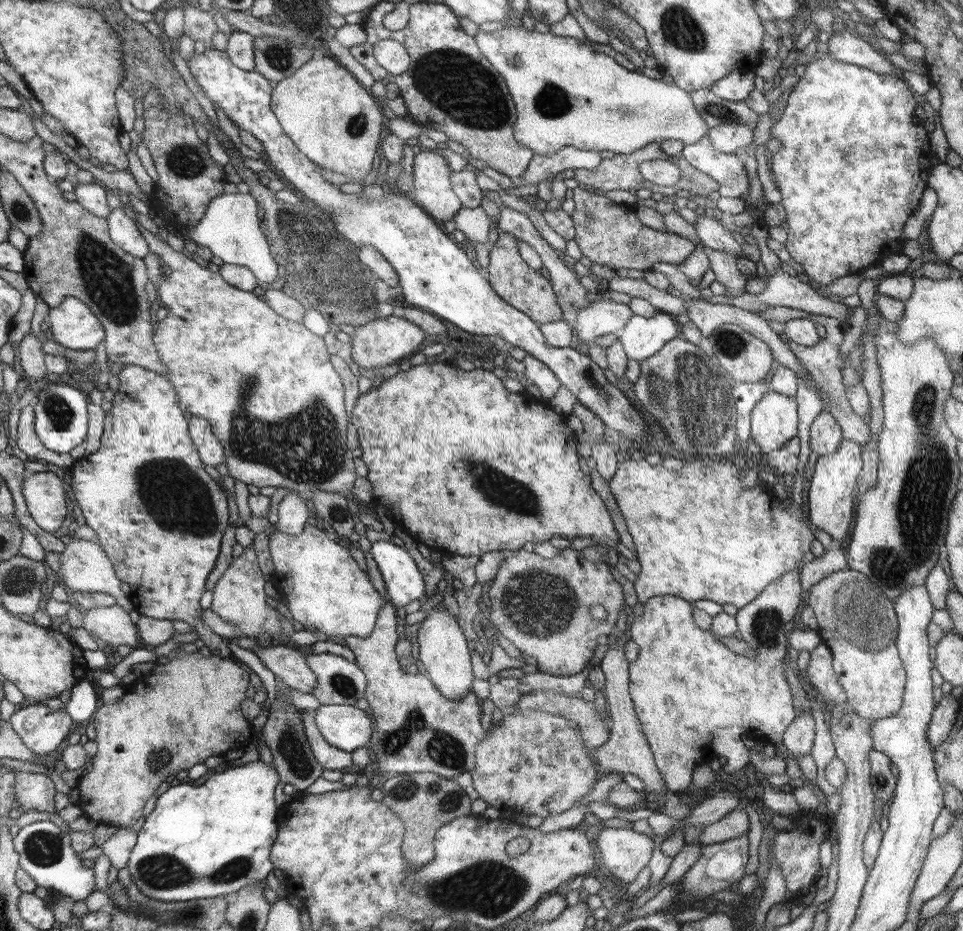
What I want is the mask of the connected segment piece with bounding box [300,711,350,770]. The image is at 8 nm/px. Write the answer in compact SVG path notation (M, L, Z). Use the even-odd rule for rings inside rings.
M301 711L304 733L307 735L309 746L316 757L316 761L327 770L341 770L350 765L350 753L343 752L331 746L316 727L314 715Z

